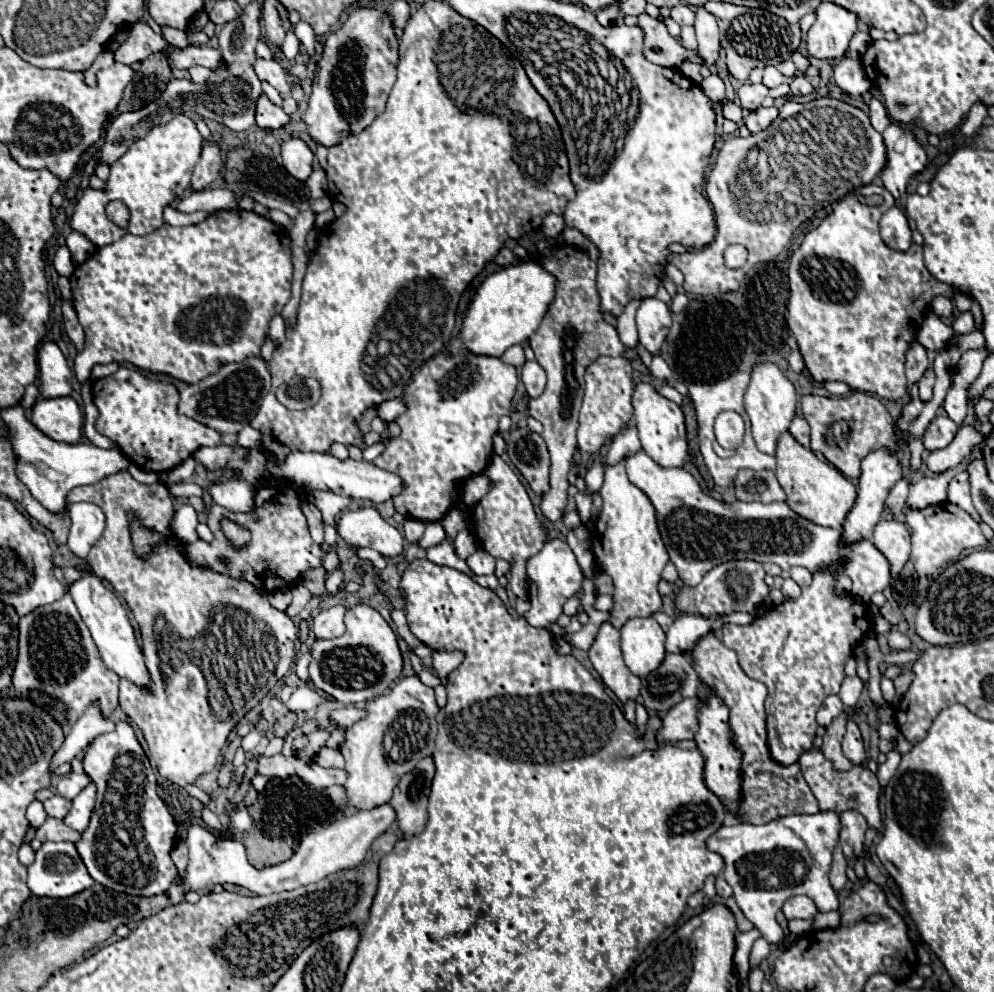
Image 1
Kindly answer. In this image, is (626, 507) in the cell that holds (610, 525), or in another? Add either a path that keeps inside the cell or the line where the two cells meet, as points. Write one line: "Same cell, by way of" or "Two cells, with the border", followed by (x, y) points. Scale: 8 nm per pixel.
Same cell, by way of (619, 522)

